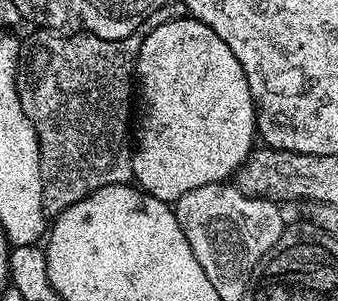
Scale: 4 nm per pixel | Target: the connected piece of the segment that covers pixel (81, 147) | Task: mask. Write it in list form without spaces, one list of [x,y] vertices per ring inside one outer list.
[[[140,28],[118,41],[91,37],[88,33],[62,35],[57,31],[33,31],[21,46],[17,62],[17,94],[21,110],[37,136],[41,172],[41,206],[46,214],[60,215],[108,185],[133,181],[129,100],[135,97],[137,56],[146,30]]]

